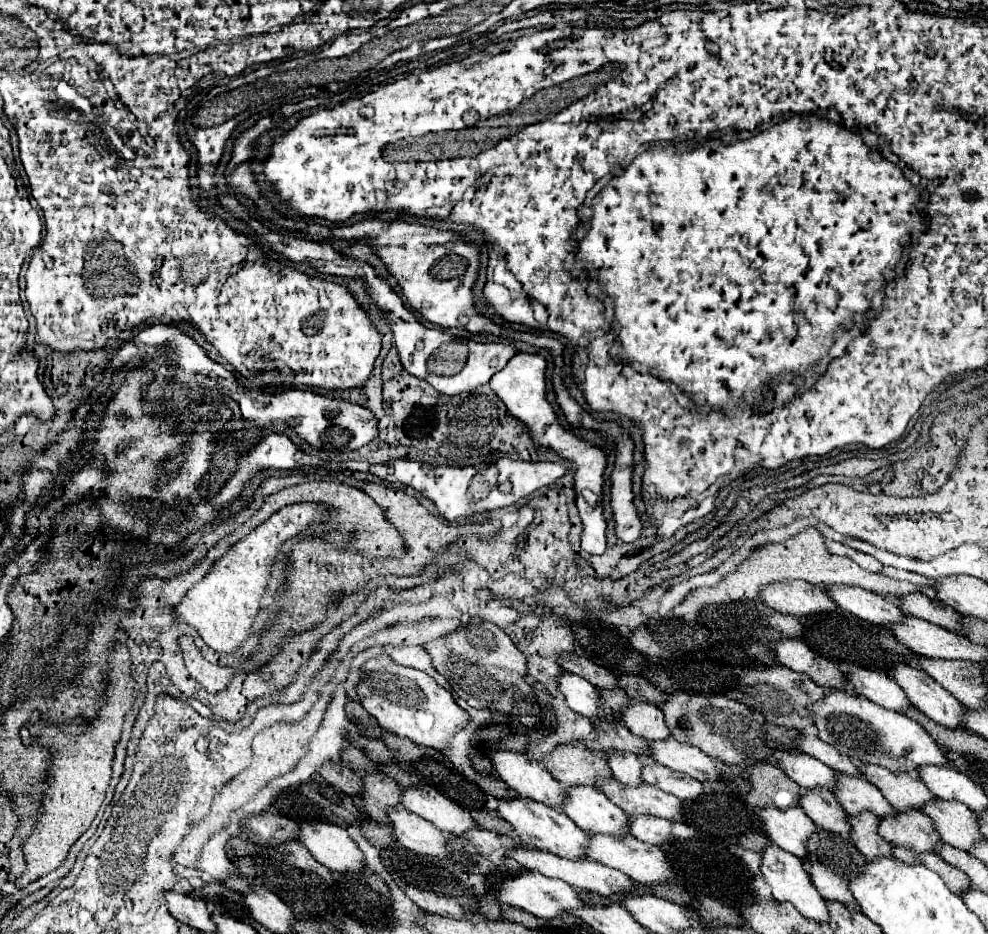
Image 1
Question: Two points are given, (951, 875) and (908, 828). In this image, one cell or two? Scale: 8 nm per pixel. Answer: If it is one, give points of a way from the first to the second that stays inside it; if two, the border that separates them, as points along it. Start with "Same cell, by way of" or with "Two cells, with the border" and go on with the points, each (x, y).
Two cells, with the border (892, 844), (896, 844), (900, 847), (905, 847), (906, 849), (911, 849), (916, 853), (939, 854)

